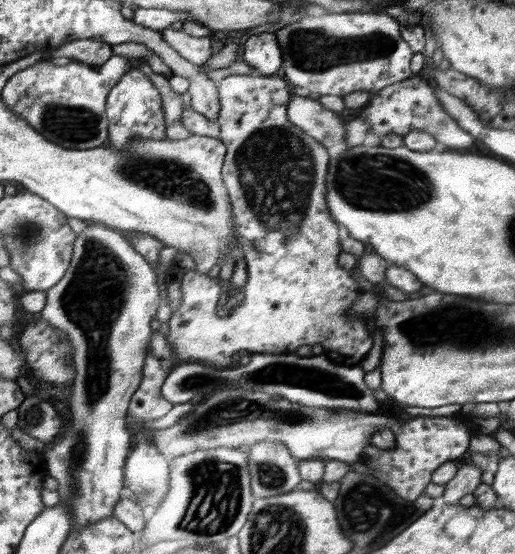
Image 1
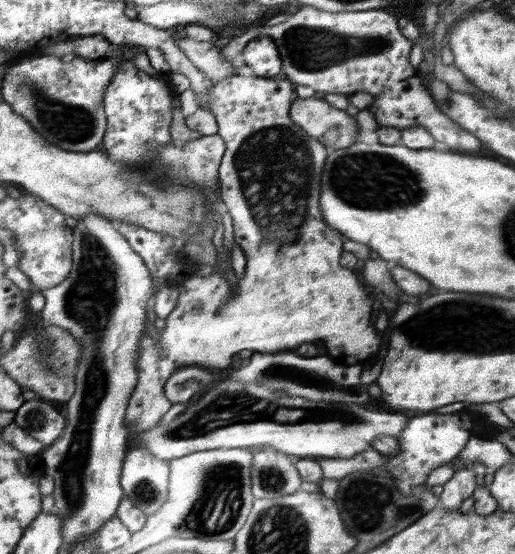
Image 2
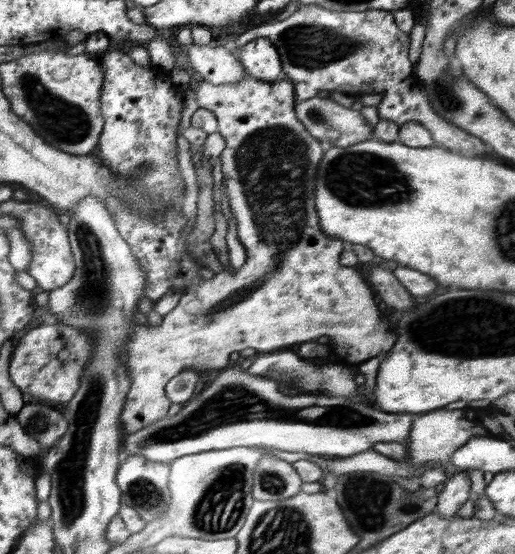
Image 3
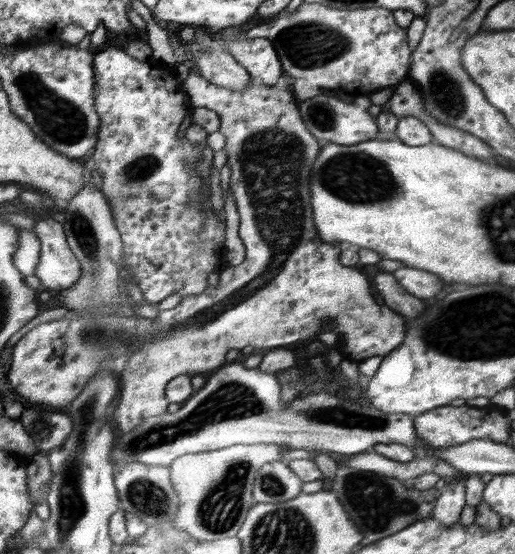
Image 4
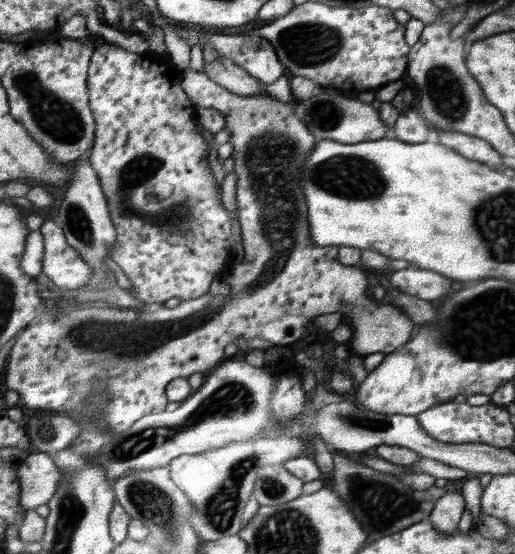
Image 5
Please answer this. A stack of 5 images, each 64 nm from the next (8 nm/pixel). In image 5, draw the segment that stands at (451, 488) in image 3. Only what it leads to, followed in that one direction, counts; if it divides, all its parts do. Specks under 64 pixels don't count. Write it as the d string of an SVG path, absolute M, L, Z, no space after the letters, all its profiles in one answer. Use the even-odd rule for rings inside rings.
M458 490L446 491L433 506L428 520L434 525L434 528L447 535L458 531L457 526L464 512L463 496Z

